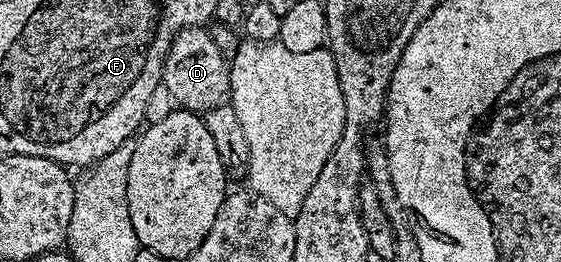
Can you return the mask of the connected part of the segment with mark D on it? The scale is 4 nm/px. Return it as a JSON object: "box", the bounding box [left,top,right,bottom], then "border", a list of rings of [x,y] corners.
{"box":[162,27,230,113],"border":[[[184,27],[174,37],[170,49],[166,53],[164,62],[164,78],[162,80],[163,90],[168,90],[168,95],[173,99],[177,108],[185,111],[195,111],[203,113],[214,109],[219,103],[225,102],[229,98],[230,88],[228,85],[228,72],[230,70],[229,60],[224,59],[220,52],[220,47],[207,35],[204,27]]]}

